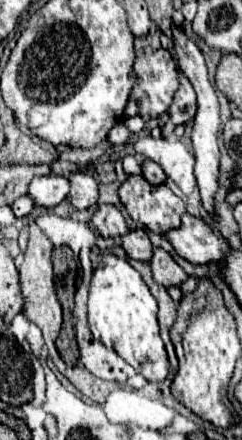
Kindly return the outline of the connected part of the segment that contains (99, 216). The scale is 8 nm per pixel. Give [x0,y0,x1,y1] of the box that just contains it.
[92,205,128,237]

